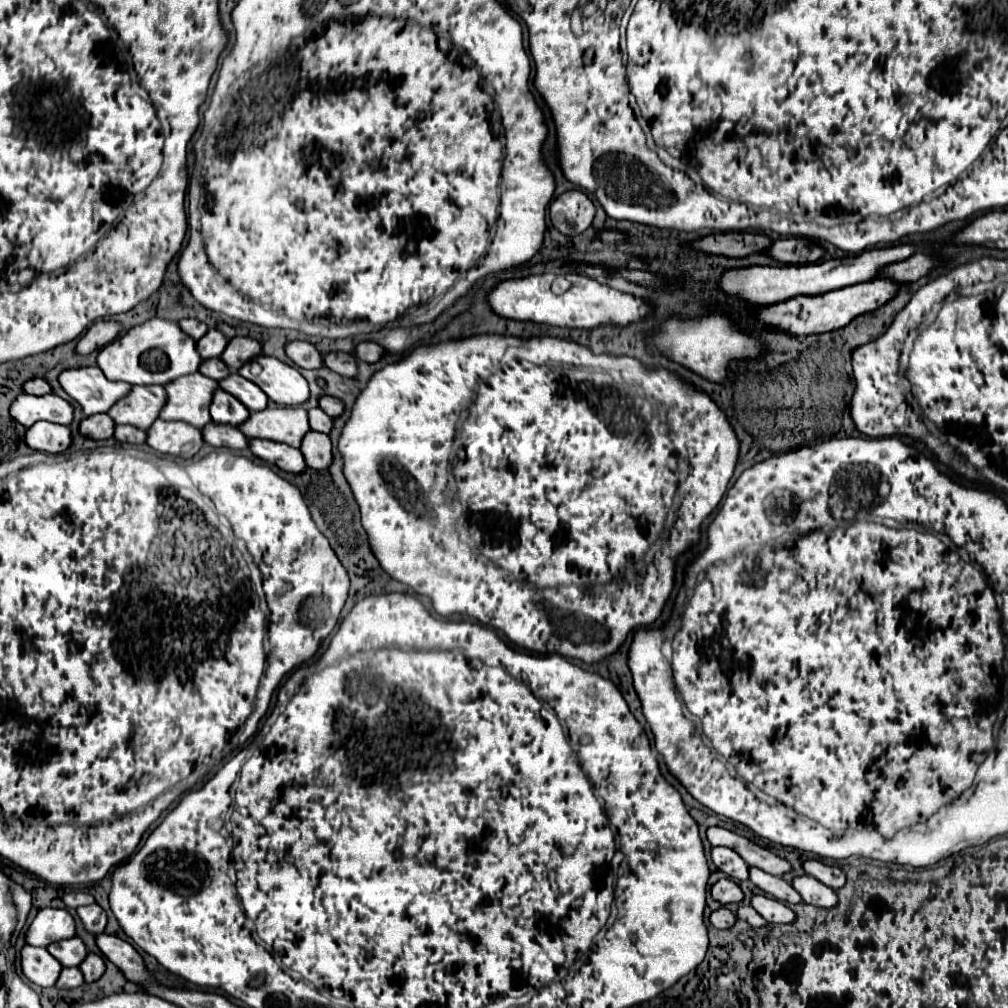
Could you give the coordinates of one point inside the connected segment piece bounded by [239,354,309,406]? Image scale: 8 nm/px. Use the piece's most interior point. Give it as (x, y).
(283, 384)

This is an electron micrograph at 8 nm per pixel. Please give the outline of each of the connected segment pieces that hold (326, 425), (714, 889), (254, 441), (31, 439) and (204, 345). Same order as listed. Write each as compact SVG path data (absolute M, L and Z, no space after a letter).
M311 408L307 414L309 414L309 424L311 424L313 430L329 434L329 430L331 430L331 418L321 408Z
M721 878L719 882L715 882L715 884L711 886L711 894L713 894L713 898L715 898L717 902L721 902L721 904L741 902L741 900L743 900L741 888L739 888L733 880L729 880L729 878Z
M251 438L249 440L249 450L261 458L267 460L269 464L275 464L283 472L299 472L305 466L303 454L297 448L291 448L287 444L271 442L271 440L261 440L261 438Z
M35 422L31 428L25 432L25 442L33 450L43 450L43 452L63 452L71 444L71 432L67 426L61 424L51 424L51 422Z
M209 330L205 336L197 340L197 352L205 358L219 358L227 346L227 338L219 330Z

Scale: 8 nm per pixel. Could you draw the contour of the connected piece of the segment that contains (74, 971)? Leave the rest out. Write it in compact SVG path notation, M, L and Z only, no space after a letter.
M63 968L55 986L59 990L69 990L69 988L77 988L81 984L83 984L83 974L79 968Z

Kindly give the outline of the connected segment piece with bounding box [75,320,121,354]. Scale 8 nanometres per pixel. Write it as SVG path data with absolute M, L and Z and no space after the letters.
M97 320L85 336L79 338L77 346L75 346L75 352L77 354L91 354L99 348L103 348L105 344L109 344L111 340L115 340L119 336L119 330L121 326L115 324L115 322L103 322L103 320Z

